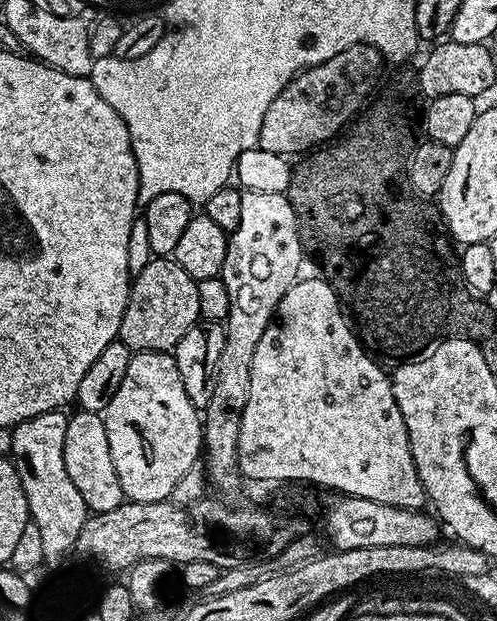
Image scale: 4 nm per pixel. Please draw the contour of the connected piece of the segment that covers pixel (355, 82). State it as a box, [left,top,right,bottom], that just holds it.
[257,45,384,155]

